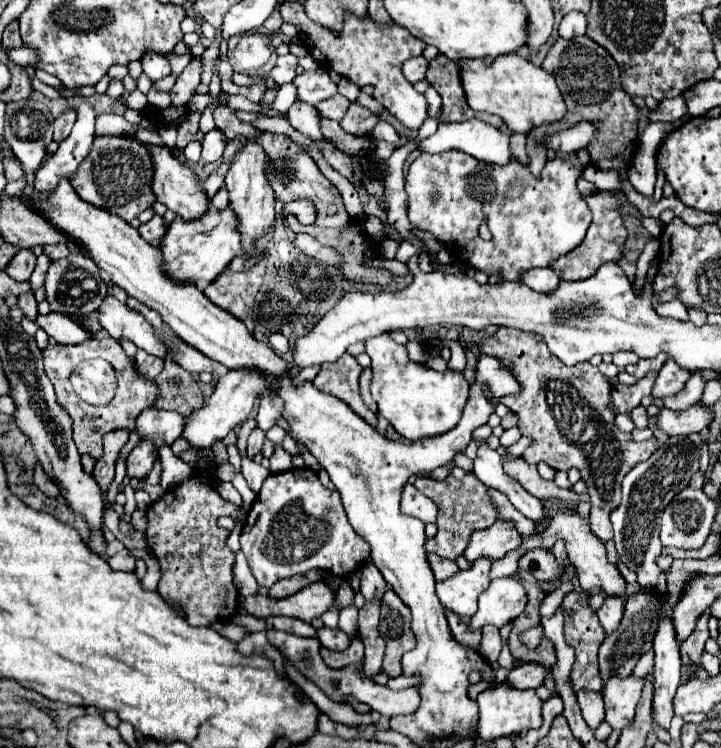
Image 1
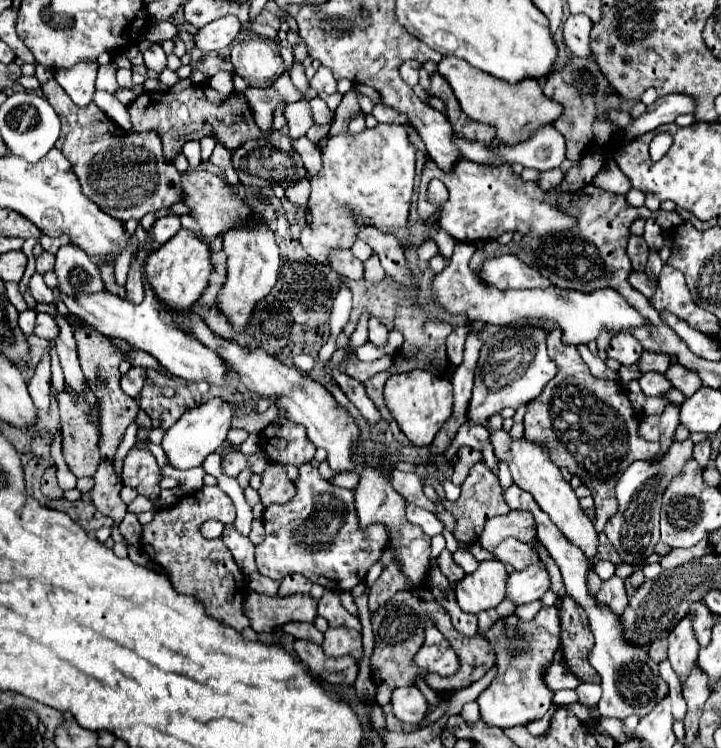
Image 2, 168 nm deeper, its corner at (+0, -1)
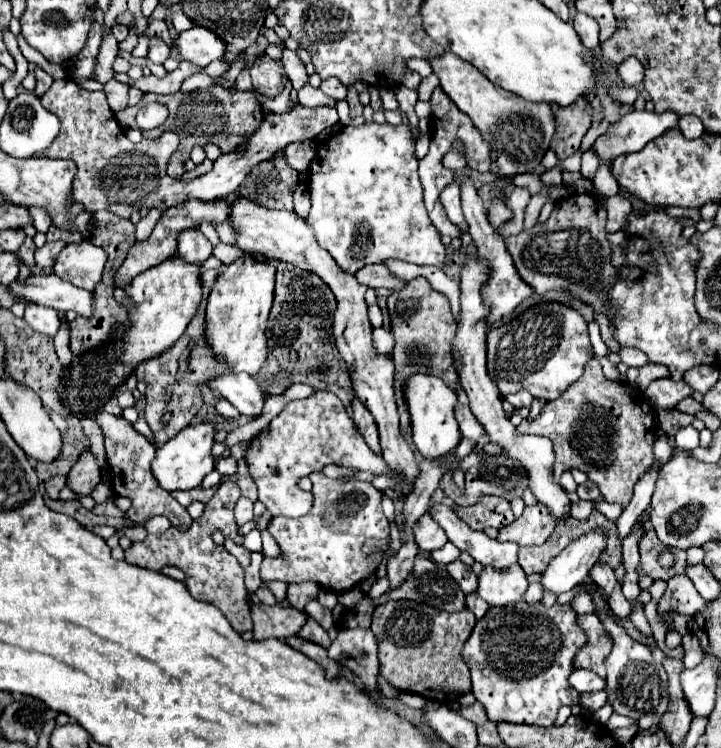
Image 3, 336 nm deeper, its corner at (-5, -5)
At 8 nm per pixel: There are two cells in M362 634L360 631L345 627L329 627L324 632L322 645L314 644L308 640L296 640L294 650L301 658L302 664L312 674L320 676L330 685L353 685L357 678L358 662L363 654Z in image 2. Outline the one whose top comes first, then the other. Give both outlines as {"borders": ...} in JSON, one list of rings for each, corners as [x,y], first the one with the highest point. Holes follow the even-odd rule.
{"borders":[[[[329,627],[324,632],[321,645],[328,657],[350,655],[356,662],[361,661],[363,654],[362,634],[360,631],[345,627]]],[[[296,640],[294,650],[302,664],[312,674],[320,676],[330,685],[353,685],[357,678],[358,662],[350,655],[328,657],[321,645],[308,640]]]]}

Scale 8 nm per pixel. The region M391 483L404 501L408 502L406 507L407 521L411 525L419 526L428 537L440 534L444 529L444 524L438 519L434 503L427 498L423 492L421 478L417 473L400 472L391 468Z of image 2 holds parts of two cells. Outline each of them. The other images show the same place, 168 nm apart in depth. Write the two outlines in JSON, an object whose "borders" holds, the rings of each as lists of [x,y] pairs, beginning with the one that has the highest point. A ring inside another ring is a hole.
{"borders":[[[[391,468],[389,473],[393,488],[399,495],[403,496],[404,501],[436,514],[434,503],[424,494],[424,486],[422,486],[421,478],[417,473],[400,472],[394,468]]],[[[407,503],[406,517],[407,521],[411,522],[411,525],[419,526],[428,537],[434,537],[445,530],[444,524],[440,522],[437,514],[424,510],[420,506]]]]}

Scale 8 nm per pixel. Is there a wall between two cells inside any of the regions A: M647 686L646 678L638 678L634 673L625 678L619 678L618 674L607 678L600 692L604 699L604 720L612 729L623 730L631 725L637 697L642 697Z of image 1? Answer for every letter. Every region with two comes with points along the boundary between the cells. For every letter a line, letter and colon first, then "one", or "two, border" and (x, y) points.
A: one

